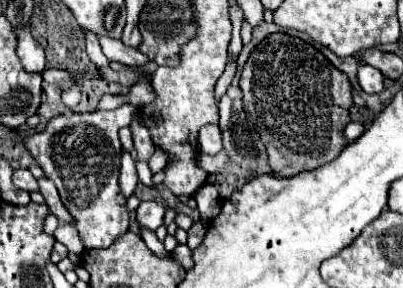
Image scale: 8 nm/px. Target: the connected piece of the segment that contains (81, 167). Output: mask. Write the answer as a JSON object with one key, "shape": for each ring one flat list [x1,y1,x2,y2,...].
{"shape":[[123,104,109,112,95,110,87,114,57,116,49,122,45,132,23,140,45,176,57,186,63,204,69,208,73,218,77,218,75,226,87,250,109,248,129,230,129,212,125,208,127,198,121,194,117,184,123,150,117,132,133,122,135,110,133,104]]}

